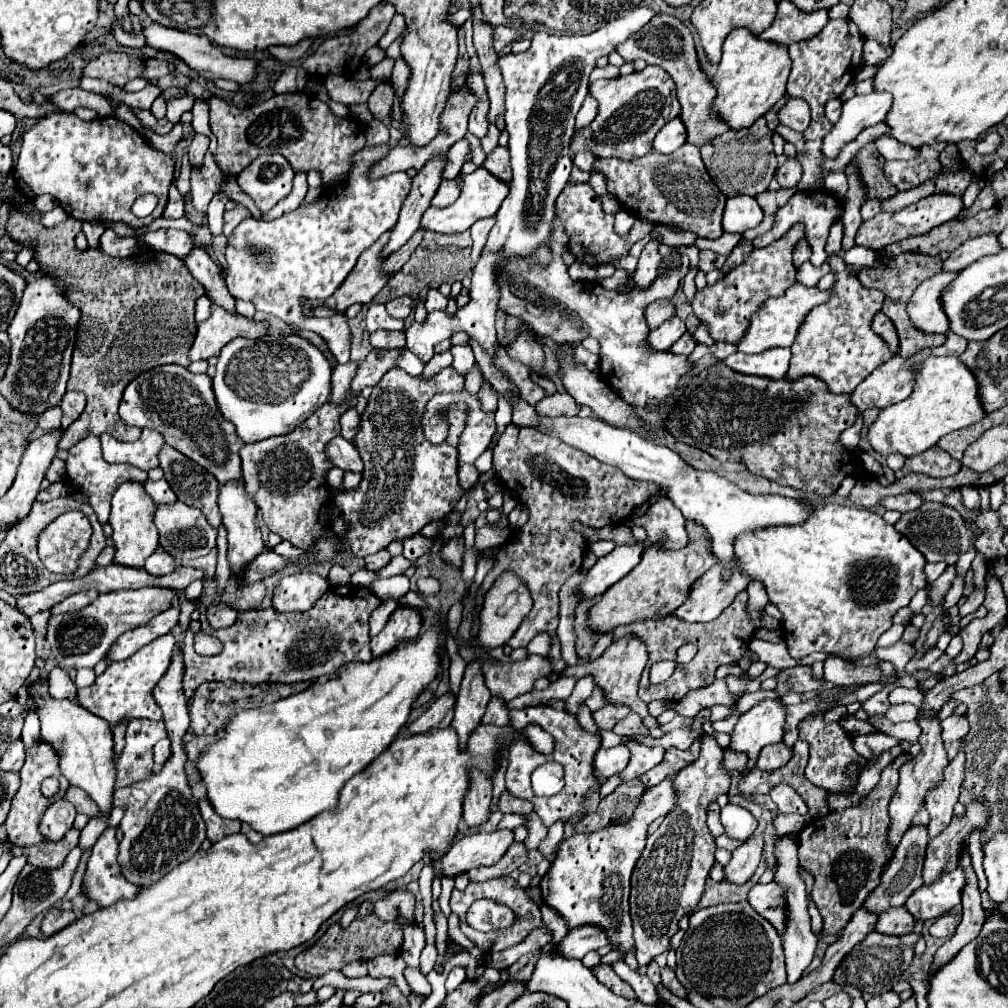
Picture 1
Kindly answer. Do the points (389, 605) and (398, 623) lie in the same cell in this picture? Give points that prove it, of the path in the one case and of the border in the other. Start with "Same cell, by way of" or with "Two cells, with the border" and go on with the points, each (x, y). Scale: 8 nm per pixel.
Two cells, with the border (371, 638), (378, 635), (384, 629), (390, 615), (396, 610), (396, 607), (399, 607)

